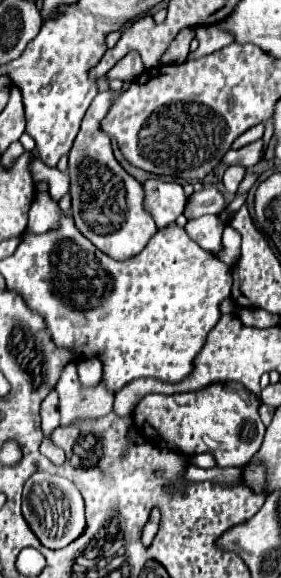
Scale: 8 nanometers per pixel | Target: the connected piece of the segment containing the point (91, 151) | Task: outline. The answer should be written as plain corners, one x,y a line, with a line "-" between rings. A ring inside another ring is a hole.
126,80
120,92
100,92
94,102
90,104
84,120
82,120
82,128
74,140
74,146
70,150
70,164
68,164
68,172
70,172
70,196
72,196
72,216
74,216
74,224
76,228
92,242
96,244
104,254
112,256
114,260
128,260
132,256
136,256
140,250
144,250
144,246
150,242
150,238
158,232
154,218
150,216
150,212
146,212
144,208
144,192
142,192
142,184
138,180
134,180
114,158
112,154
112,146
110,146
110,138
106,132
102,132
100,122
104,120
106,112
110,110
110,104
114,102
114,98
118,94
122,94
126,90
126,86
130,86
132,80

